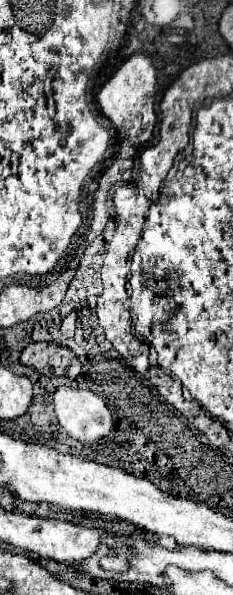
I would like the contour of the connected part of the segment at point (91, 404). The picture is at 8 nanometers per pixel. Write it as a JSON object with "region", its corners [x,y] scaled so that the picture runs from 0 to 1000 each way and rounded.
{"region":[[[270,647],[227,667],[245,708],[322,741],[408,741],[485,721],[485,694],[399,657]]]}

